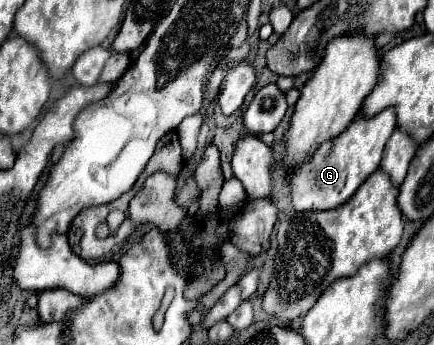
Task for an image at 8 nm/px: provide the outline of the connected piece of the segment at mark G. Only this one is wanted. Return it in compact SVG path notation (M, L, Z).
M384 109L376 117L362 117L358 115L348 129L332 141L326 141L314 157L298 167L292 177L292 203L296 211L310 211L310 209L334 209L348 201L354 191L380 167L382 149L390 139L392 131L396 129L396 111Z

